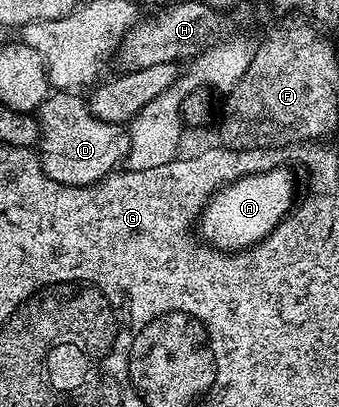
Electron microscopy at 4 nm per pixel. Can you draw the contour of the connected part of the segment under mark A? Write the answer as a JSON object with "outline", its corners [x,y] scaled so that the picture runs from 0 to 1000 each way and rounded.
{"outline":[[[832,410],[794,415],[735,435],[661,452],[593,516],[587,582],[634,612],[690,617],[729,612],[773,592],[838,533],[855,531],[870,504],[864,435]]]}

